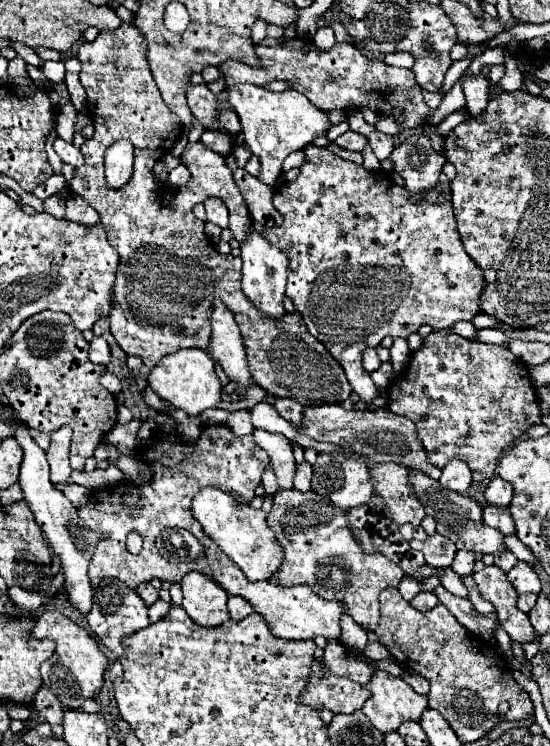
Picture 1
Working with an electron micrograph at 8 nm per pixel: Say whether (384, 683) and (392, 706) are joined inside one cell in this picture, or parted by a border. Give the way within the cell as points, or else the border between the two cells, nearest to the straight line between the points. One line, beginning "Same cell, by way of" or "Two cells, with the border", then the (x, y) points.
Same cell, by way of (392, 695)

